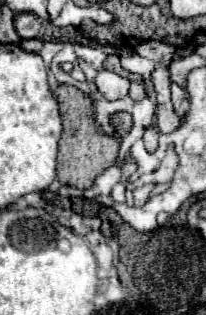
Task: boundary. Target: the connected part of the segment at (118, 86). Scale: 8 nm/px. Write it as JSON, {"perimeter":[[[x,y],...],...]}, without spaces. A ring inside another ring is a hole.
{"perimeter":[[[102,69],[102,71],[98,71],[98,75],[96,75],[96,87],[98,87],[98,91],[100,91],[106,99],[112,101],[112,99],[120,99],[120,97],[128,95],[130,81],[124,79],[124,77],[120,77],[120,75],[114,73],[114,71]]]}

